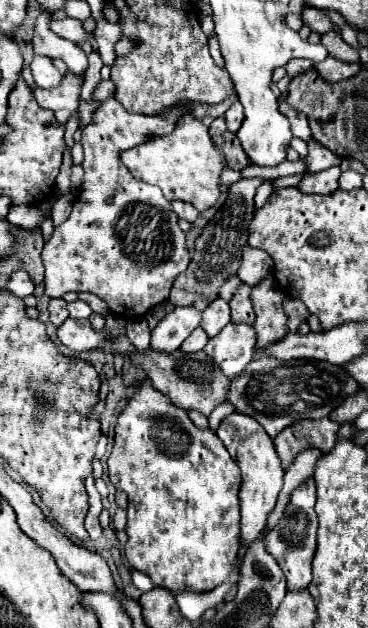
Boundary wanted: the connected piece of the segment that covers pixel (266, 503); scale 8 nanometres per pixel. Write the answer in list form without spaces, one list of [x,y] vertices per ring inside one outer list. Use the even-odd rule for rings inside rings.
[[[234,412],[232,416],[224,418],[224,422],[216,430],[216,434],[242,472],[242,484],[240,484],[240,494],[238,494],[240,496],[240,514],[242,514],[240,540],[242,540],[242,546],[250,546],[254,540],[258,540],[258,536],[266,528],[266,518],[276,506],[278,494],[282,490],[284,470],[280,466],[278,456],[274,454],[276,450],[274,450],[272,438],[264,432],[264,428],[254,418]]]

